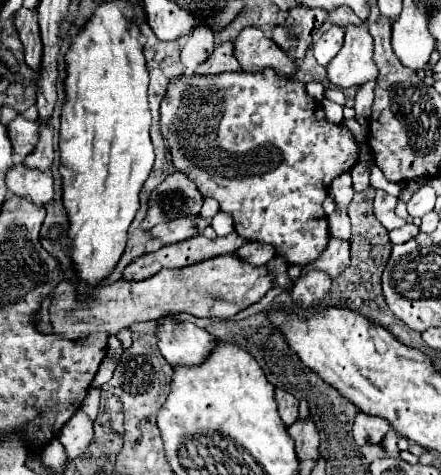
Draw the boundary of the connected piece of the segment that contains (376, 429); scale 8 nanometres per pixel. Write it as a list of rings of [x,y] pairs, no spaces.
[[[358,413],[356,419],[354,419],[352,435],[354,435],[354,441],[358,445],[364,445],[364,443],[380,443],[384,439],[384,435],[388,433],[388,429],[390,429],[390,423],[386,419]]]

